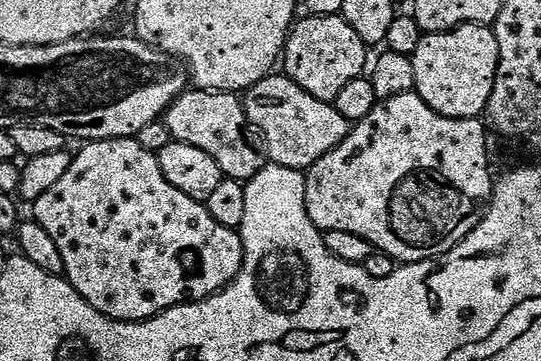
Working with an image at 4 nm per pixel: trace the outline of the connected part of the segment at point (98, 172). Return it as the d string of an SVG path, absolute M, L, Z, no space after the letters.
M132 137L110 141L90 141L73 153L71 167L43 194L32 202L32 216L55 239L63 255L63 274L75 291L112 321L150 321L176 305L202 301L212 293L233 284L243 263L243 247L238 230L223 227L211 219L202 202L183 195L163 175L157 154L139 147Z

